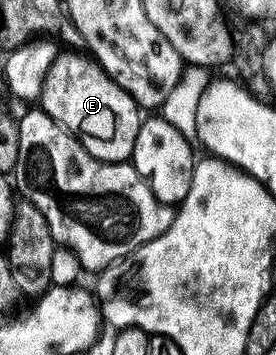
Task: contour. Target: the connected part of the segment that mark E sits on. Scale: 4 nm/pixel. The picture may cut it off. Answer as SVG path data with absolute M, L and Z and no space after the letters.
M58 52L53 57L43 79L40 108L44 109L48 117L55 119L62 127L69 130L95 159L129 161L135 151L135 138L139 136L139 127L143 120L142 110L136 99L119 83L111 80L92 56L81 53Z

